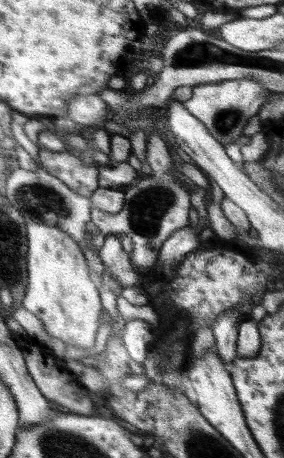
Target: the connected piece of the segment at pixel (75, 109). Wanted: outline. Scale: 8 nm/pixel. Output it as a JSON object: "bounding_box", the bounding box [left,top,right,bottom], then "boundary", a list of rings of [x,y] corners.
{"bounding_box":[67,95,107,129],"boundary":[[[74,95],[67,100],[67,116],[78,125],[88,129],[95,129],[103,125],[106,120],[107,102],[96,95]]]}

